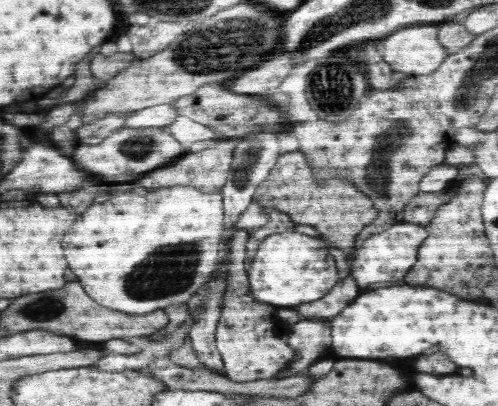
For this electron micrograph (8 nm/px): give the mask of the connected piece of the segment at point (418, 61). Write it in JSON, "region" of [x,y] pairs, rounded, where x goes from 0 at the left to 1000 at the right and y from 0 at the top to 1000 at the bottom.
{"region":[[[871,59],[819,64],[771,99],[767,143],[795,177],[857,185],[871,177],[900,138],[898,123],[882,106]]]}

